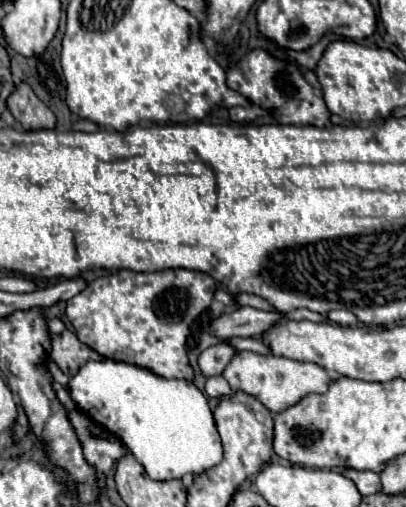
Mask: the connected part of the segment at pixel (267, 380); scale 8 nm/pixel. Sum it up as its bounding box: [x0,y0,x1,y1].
[222,351,332,413]

